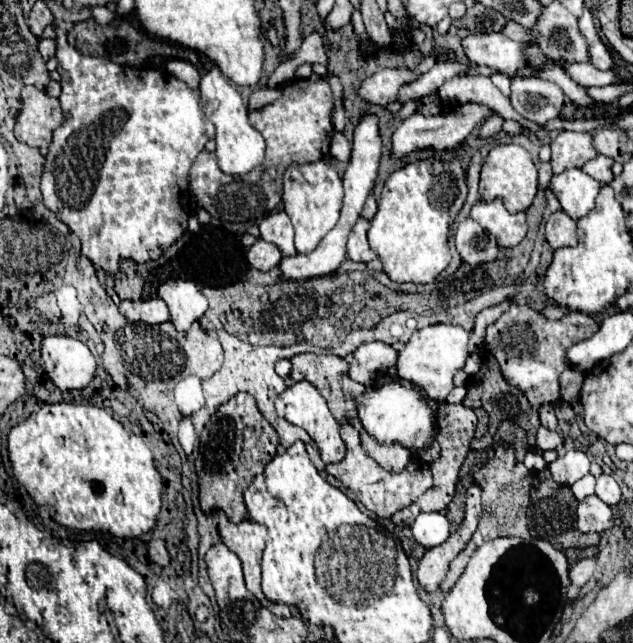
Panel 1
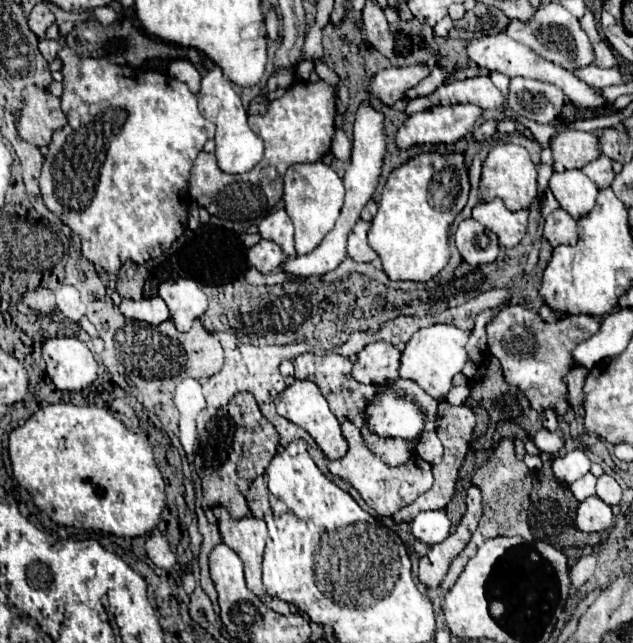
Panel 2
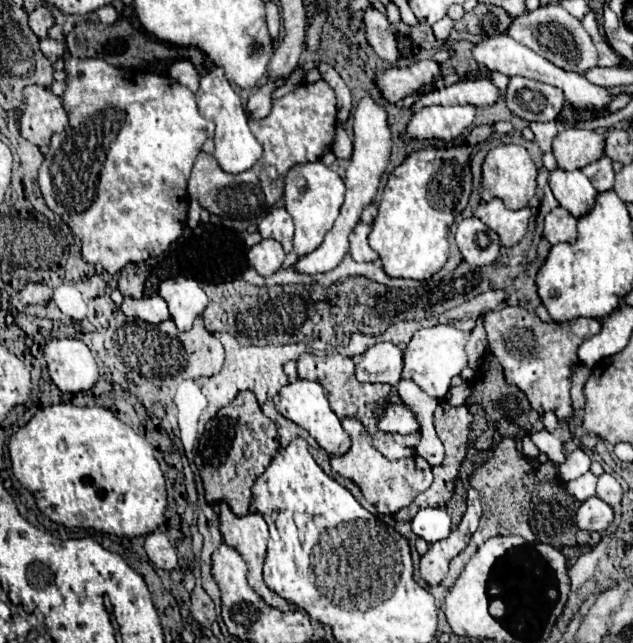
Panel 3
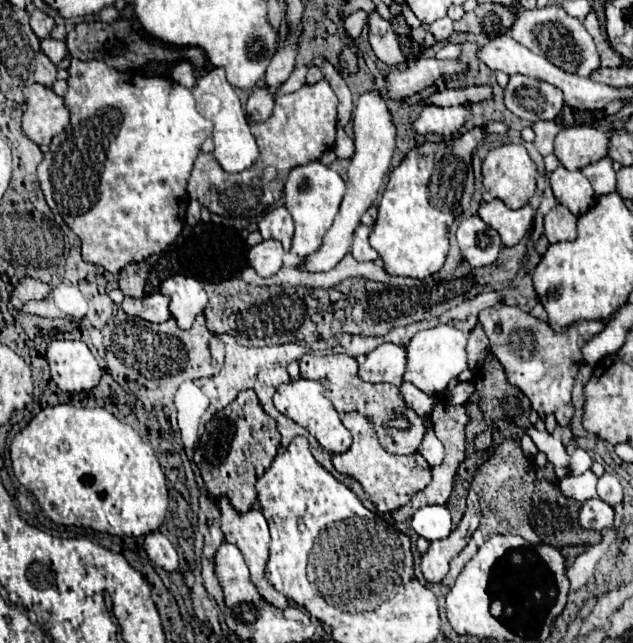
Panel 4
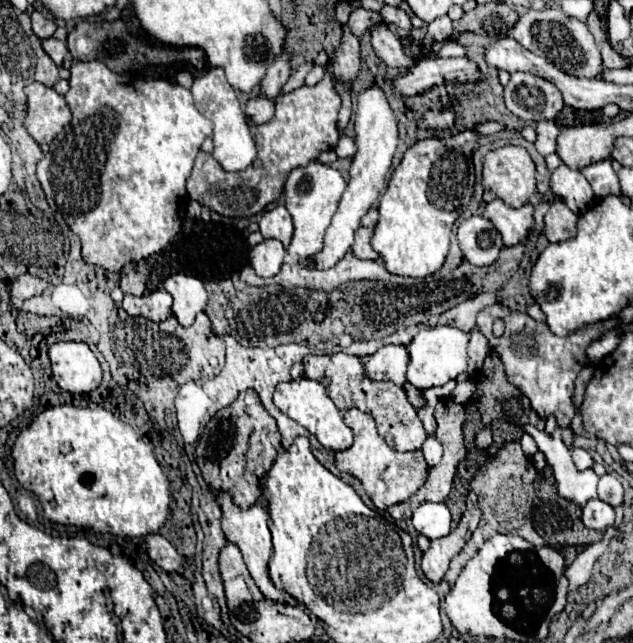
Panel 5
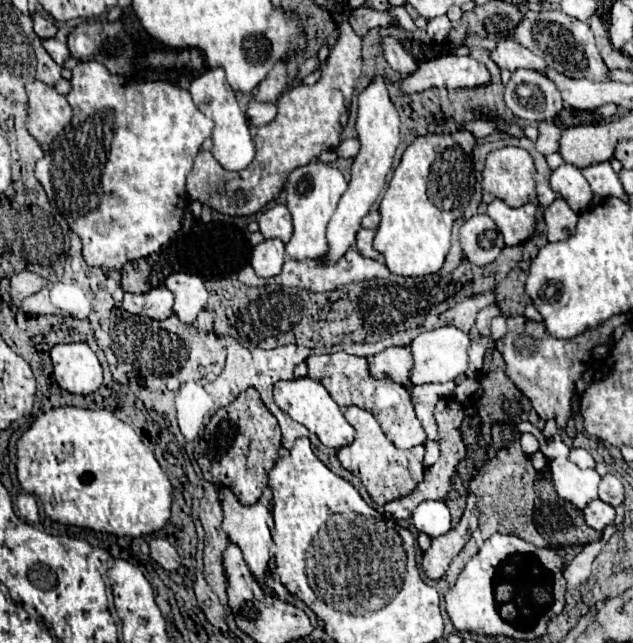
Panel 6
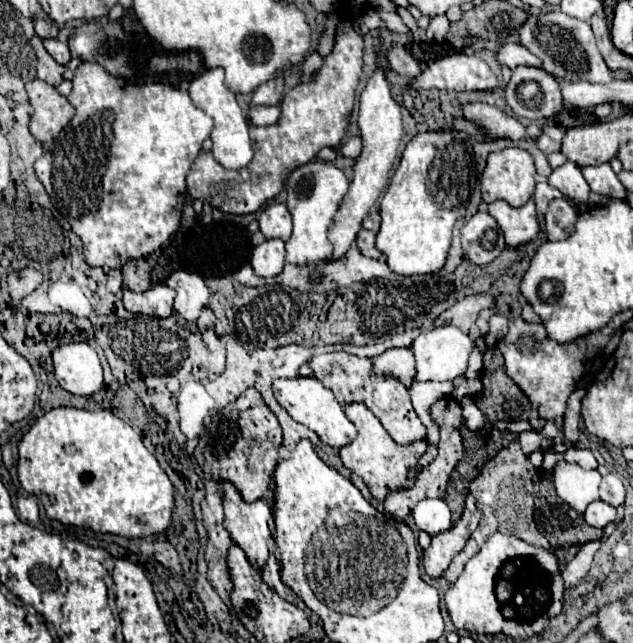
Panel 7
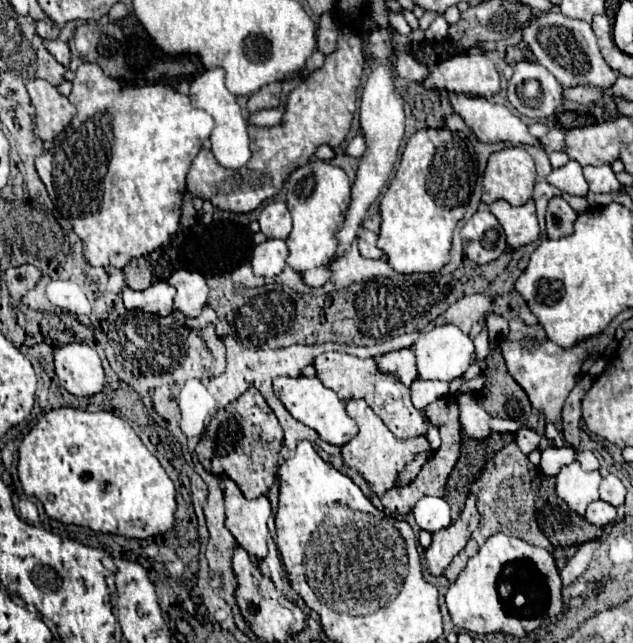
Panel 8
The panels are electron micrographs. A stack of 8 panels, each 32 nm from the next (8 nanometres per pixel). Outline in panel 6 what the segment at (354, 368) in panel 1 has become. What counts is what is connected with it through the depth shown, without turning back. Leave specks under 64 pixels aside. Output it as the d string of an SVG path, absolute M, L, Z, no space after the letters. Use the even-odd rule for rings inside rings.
M392 346L382 350L380 354L368 358L370 362L370 374L374 378L392 378L398 384L410 386L412 382L408 380L410 370L412 370L412 352L410 348L400 348Z

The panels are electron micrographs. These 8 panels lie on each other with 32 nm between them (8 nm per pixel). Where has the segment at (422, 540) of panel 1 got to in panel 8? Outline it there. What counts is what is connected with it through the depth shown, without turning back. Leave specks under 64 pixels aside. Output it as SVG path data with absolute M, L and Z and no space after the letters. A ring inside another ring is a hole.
M424 496L418 500L418 504L412 510L416 524L422 530L428 532L438 532L446 526L450 526L450 506L444 498L436 498L436 496Z

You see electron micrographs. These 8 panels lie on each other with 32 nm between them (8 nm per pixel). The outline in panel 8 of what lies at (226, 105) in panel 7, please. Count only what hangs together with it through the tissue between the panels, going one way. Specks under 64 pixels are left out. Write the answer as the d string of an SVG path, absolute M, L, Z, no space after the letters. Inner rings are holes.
M212 68L198 74L190 84L190 100L194 108L208 112L214 118L214 130L210 134L212 154L224 168L242 168L250 160L250 140L248 140L248 124L242 118L240 106L236 104L236 96L224 84L224 70Z

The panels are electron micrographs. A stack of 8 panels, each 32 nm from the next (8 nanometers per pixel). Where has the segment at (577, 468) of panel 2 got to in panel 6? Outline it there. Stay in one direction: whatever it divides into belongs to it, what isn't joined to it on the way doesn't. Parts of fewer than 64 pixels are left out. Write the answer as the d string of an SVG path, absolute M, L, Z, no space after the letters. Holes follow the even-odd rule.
M572 448L570 450L570 460L580 468L594 468L596 466L596 460L592 458L592 454L582 448Z

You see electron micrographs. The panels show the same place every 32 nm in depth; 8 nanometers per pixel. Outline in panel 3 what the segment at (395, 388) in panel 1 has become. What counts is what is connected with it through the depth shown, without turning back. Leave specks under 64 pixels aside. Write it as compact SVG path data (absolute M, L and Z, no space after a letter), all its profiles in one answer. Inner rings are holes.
M388 402L388 406L384 410L380 410L380 416L382 416L380 430L400 432L400 434L410 434L410 432L418 430L418 420L406 404Z

